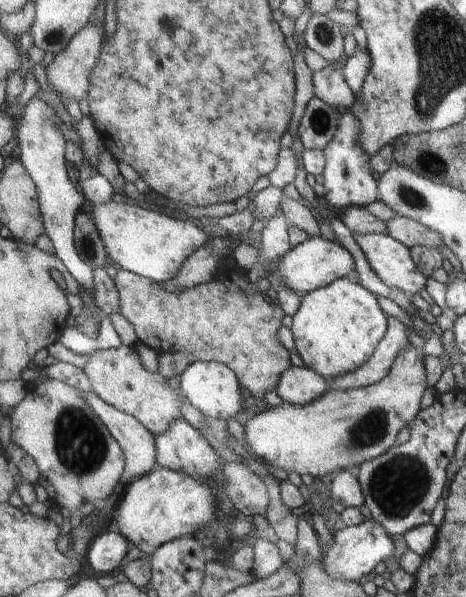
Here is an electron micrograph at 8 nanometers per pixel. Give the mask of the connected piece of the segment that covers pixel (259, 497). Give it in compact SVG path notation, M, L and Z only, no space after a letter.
M241 461L227 462L224 473L231 480L228 496L237 506L238 512L247 517L265 515L268 507L272 505L272 497L266 481Z

